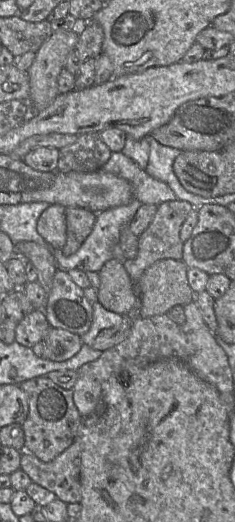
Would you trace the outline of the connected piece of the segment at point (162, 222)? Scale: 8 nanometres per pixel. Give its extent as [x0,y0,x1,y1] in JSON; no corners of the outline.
[123,200,195,292]

